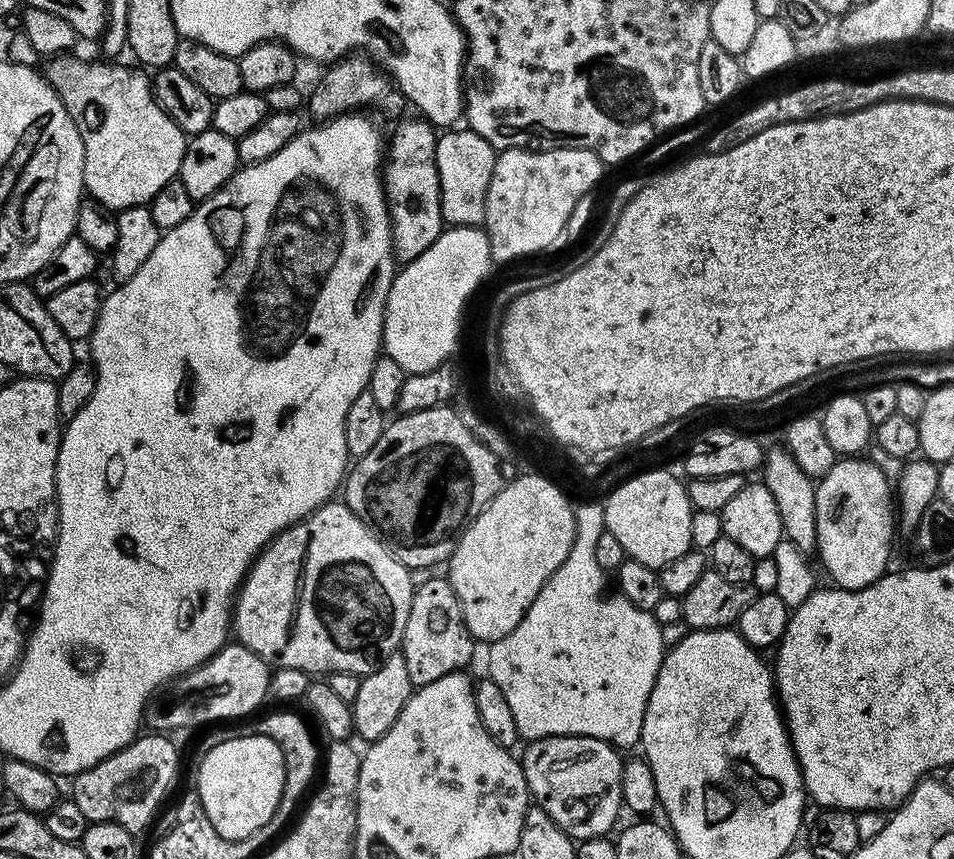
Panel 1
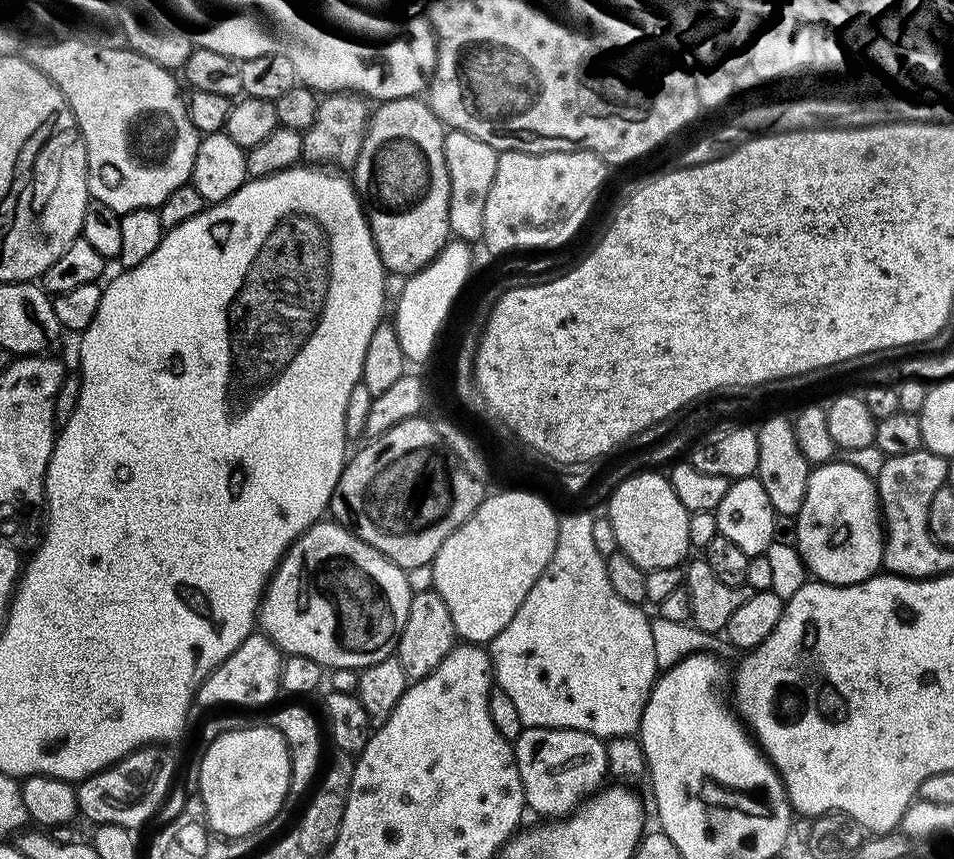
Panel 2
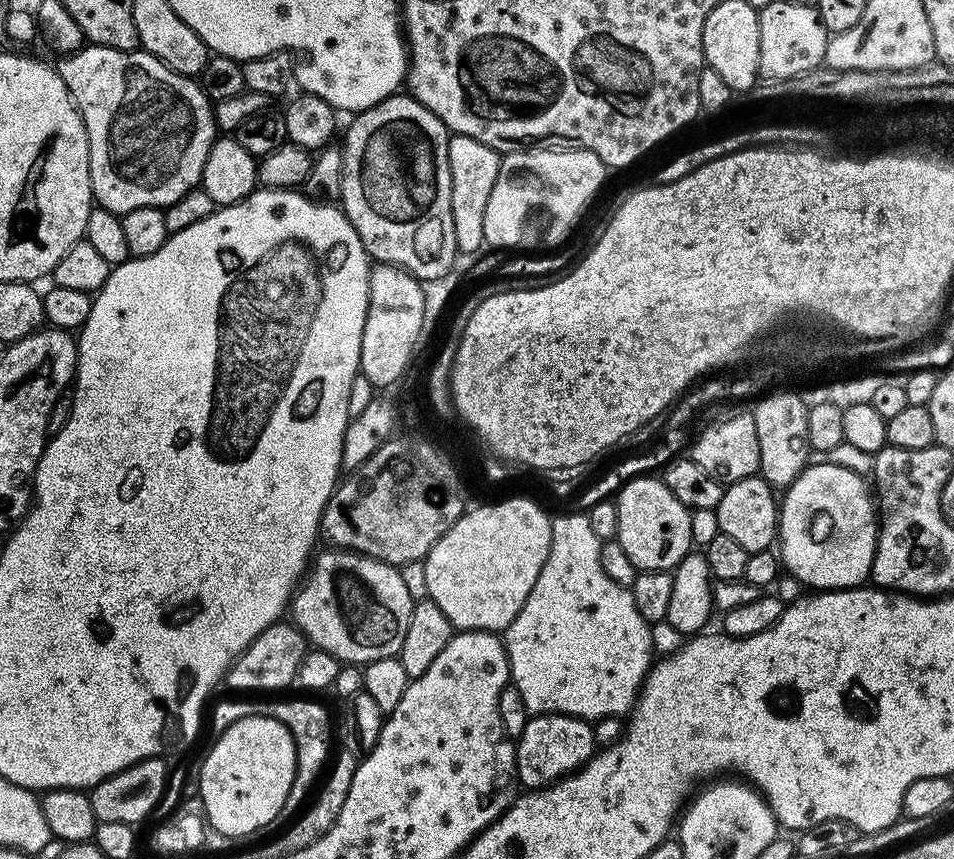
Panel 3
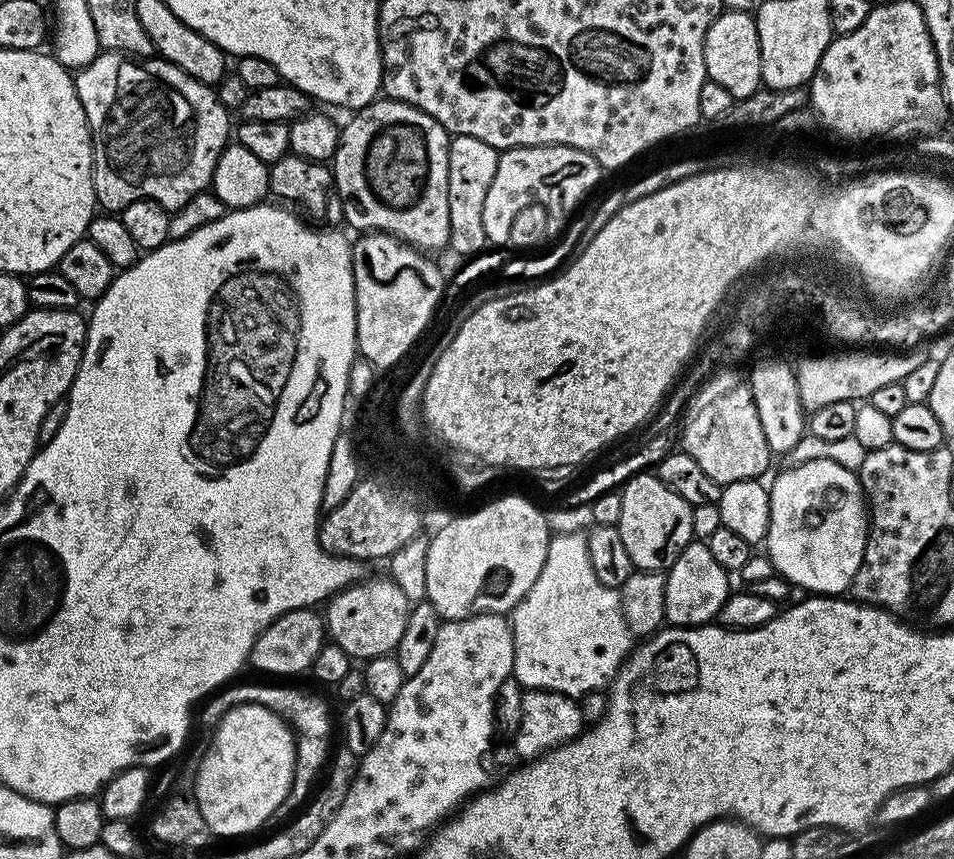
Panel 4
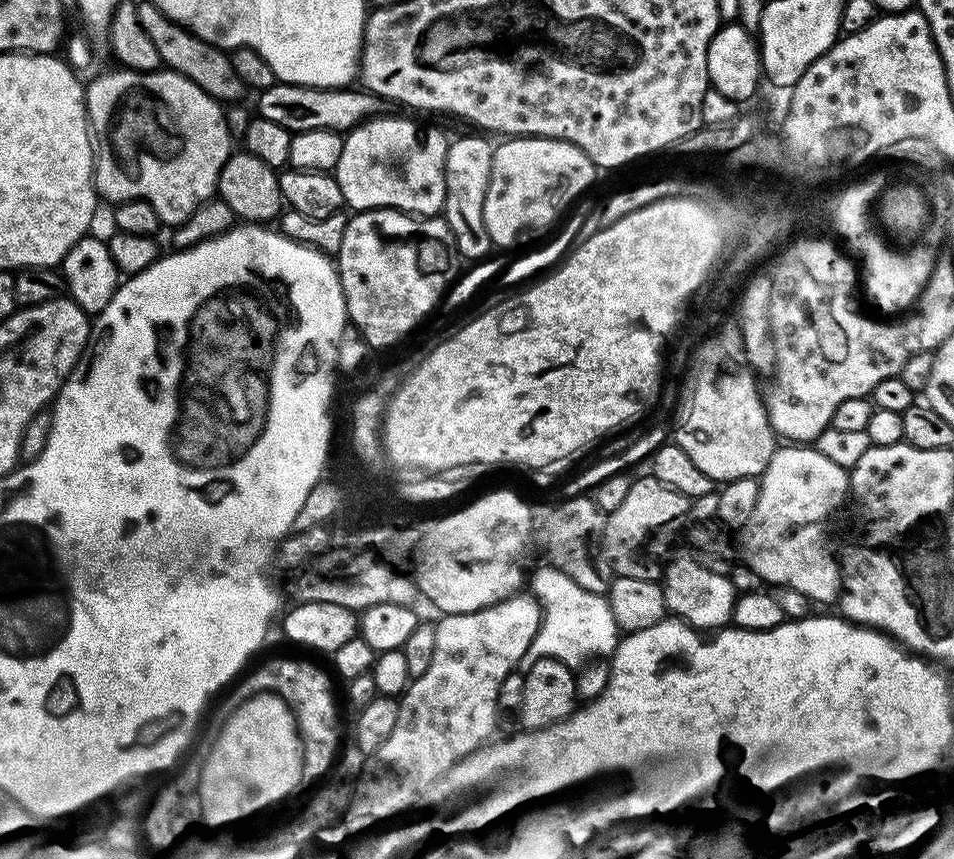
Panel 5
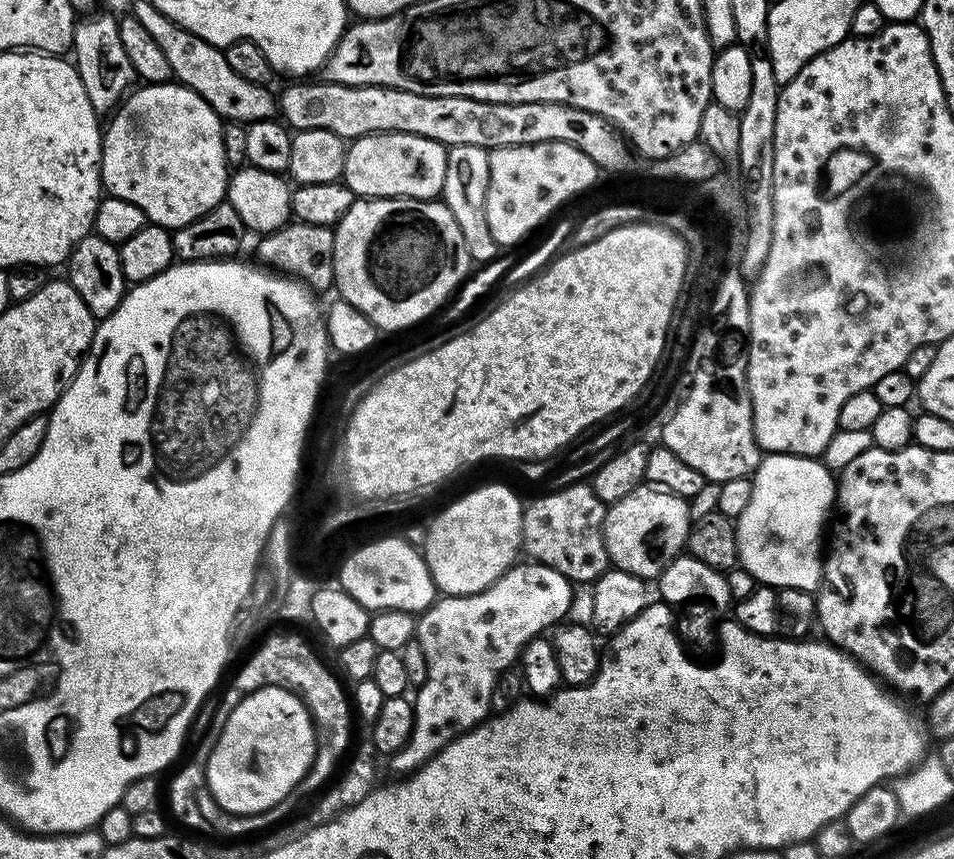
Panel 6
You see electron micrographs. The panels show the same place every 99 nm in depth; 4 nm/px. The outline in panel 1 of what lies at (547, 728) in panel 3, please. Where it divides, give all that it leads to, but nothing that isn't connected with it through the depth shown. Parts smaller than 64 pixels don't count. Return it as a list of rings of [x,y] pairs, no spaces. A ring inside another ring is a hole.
[[[543,736],[523,745],[528,795],[573,841],[609,835],[622,813],[621,753],[604,740],[589,736]]]

